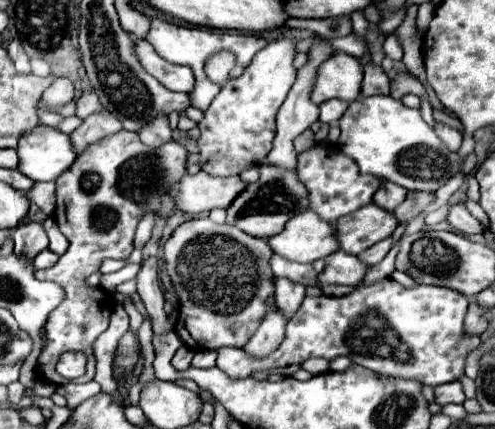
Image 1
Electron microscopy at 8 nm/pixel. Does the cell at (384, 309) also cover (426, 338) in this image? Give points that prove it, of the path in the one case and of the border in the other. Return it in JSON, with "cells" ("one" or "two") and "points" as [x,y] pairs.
{"cells":"one","points":[[408,324]]}

